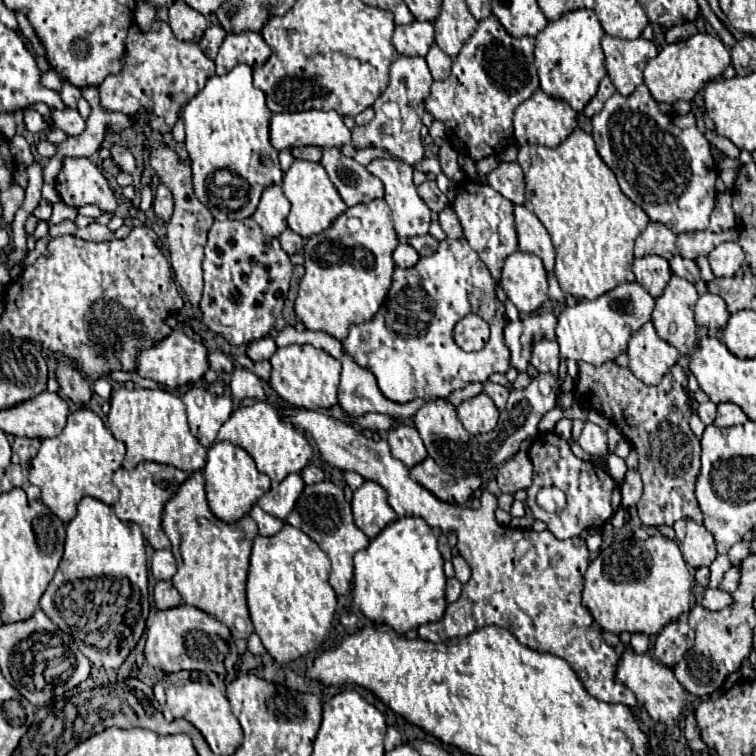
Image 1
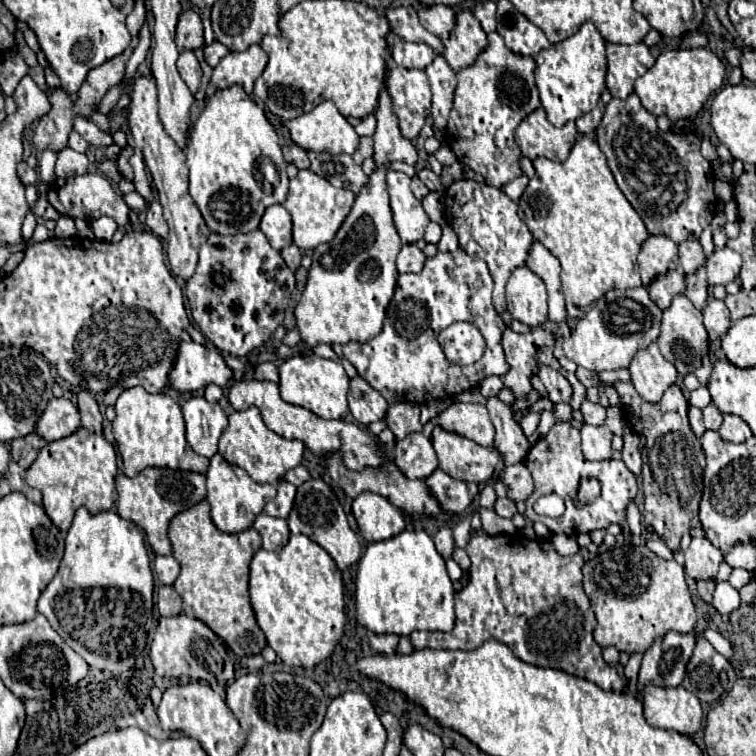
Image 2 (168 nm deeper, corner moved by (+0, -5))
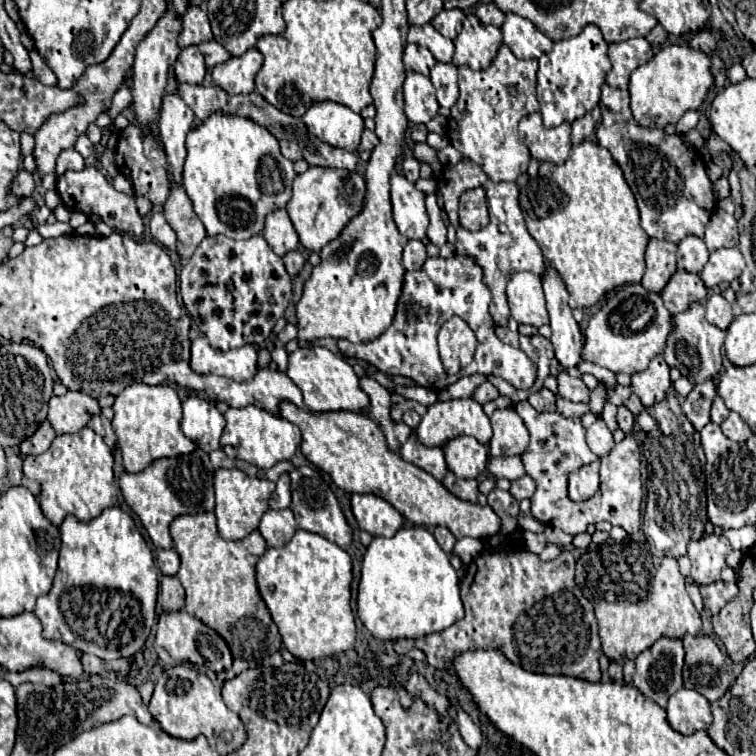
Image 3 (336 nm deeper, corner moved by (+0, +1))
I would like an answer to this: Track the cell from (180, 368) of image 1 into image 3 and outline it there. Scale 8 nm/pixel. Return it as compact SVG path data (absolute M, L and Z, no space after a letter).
M204 336L192 342L192 358L190 366L198 374L218 374L232 378L236 382L252 380L258 372L256 364L256 348L252 344L236 348L236 350L214 350Z

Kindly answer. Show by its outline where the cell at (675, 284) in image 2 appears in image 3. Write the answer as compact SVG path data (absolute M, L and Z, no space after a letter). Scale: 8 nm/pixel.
M678 270L662 292L662 300L672 314L680 314L688 310L692 302L704 302L708 290L698 274L688 274L686 270Z

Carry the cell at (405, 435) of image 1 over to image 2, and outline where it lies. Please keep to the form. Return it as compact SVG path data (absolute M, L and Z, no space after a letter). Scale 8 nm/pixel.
M414 432L404 440L396 440L394 464L408 478L428 478L438 468L436 452L430 438Z

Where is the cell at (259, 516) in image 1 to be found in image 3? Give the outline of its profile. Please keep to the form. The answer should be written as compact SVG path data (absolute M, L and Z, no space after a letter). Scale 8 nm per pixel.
M268 510L260 520L260 534L268 546L284 546L296 532L296 520L292 510Z

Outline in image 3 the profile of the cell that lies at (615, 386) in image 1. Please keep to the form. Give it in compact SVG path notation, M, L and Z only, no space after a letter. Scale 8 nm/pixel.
M668 394L664 402L648 408L656 418L658 426L646 436L648 462L652 466L652 478L648 486L648 500L644 512L642 530L656 556L686 556L686 544L704 536L706 516L706 492L704 492L704 470L702 470L702 444L700 434L688 422L674 394Z

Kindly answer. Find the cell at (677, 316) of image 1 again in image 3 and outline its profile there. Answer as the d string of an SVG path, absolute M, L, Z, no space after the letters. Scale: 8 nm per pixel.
M694 302L686 312L674 316L676 330L668 336L664 360L670 368L678 368L684 378L692 384L702 384L704 380L714 380L722 370L722 346L724 346L725 331L712 326L706 320L706 310L702 304Z

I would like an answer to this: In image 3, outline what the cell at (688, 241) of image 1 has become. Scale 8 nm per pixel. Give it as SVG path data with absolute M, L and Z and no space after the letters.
M688 236L678 244L678 268L686 272L700 274L704 264L708 262L708 248L702 238L698 236Z

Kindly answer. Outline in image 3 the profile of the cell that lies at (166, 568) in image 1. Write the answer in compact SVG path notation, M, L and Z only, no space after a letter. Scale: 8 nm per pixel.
M174 548L158 550L156 562L158 562L160 572L166 574L166 576L174 576L178 572L178 568L180 568L180 558L178 558L178 552Z

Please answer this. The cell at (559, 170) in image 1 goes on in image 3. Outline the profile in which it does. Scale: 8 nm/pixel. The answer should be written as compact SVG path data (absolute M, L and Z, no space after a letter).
M584 140L582 144L574 146L570 158L562 166L544 162L540 166L536 184L532 184L530 188L528 184L520 188L520 206L532 238L538 242L548 266L560 274L568 290L570 308L590 308L606 292L642 280L648 234L644 234L644 230L640 228L638 206L630 186L622 176L620 166L612 158L612 154L598 142Z

